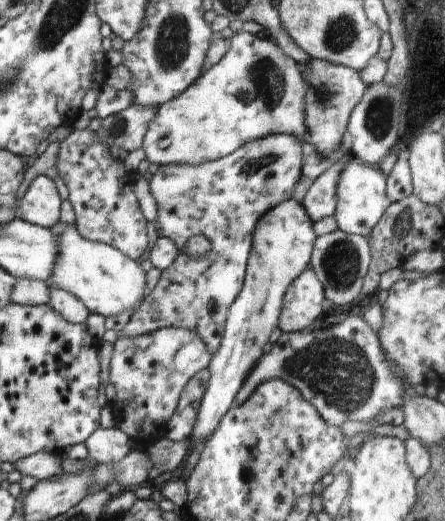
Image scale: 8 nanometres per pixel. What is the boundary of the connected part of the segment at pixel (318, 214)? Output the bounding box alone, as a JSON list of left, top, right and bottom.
[302,154,352,224]

